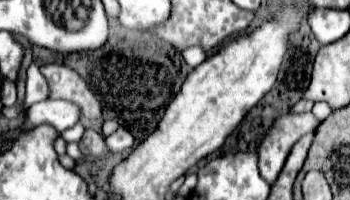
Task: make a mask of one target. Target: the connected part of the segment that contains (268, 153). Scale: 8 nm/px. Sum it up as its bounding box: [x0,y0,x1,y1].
[258,114,320,184]

